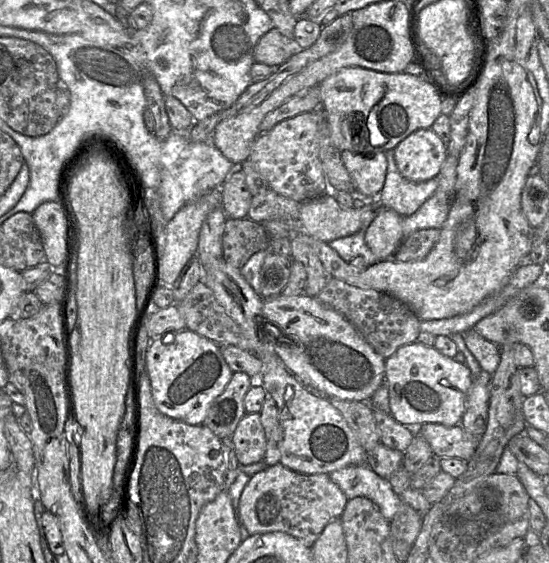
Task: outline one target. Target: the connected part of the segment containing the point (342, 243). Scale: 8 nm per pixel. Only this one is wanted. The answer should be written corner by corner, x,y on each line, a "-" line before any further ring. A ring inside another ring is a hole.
364,210
361,229
350,236
338,238
328,245
345,261
350,262
355,257
362,257
371,266
379,262
365,243
365,232
376,216
376,210

